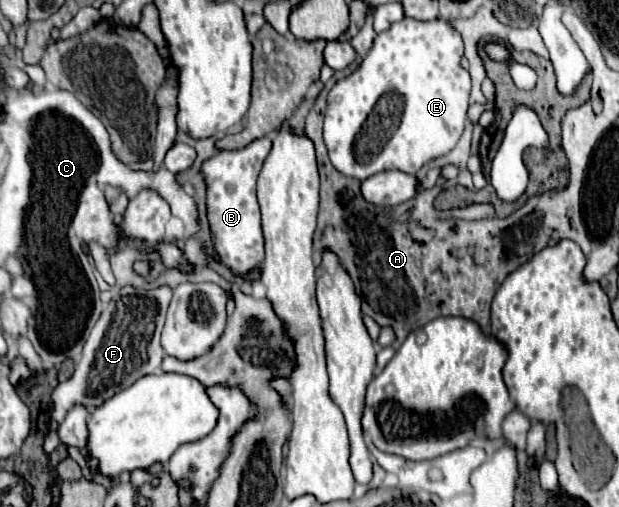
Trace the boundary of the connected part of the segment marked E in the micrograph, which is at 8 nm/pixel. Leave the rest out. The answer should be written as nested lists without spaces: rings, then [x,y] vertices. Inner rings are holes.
[[[405,17],[387,31],[379,33],[363,65],[349,77],[337,81],[329,91],[323,137],[333,167],[343,175],[365,181],[367,177],[387,169],[417,173],[431,159],[447,155],[463,133],[469,107],[471,79],[459,63],[461,57],[461,35],[451,27],[449,21],[441,17],[435,21],[417,21]]]

